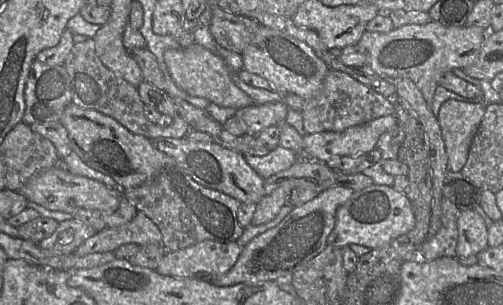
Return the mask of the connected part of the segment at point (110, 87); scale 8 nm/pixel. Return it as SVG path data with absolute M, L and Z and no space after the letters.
M88 37L83 42L75 43L63 65L69 75L72 102L75 105L110 116L132 133L143 135L150 140L160 137L182 138L189 130L190 125L178 114L174 115L172 123L165 127L151 122L144 114L144 103L137 87L101 62L96 54L93 38Z

